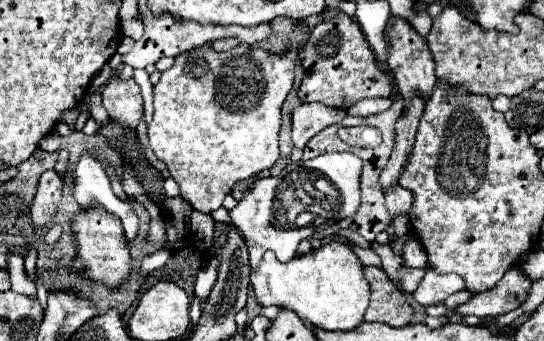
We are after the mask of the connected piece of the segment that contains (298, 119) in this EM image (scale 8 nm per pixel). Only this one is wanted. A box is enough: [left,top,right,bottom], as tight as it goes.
[291,104,345,148]

